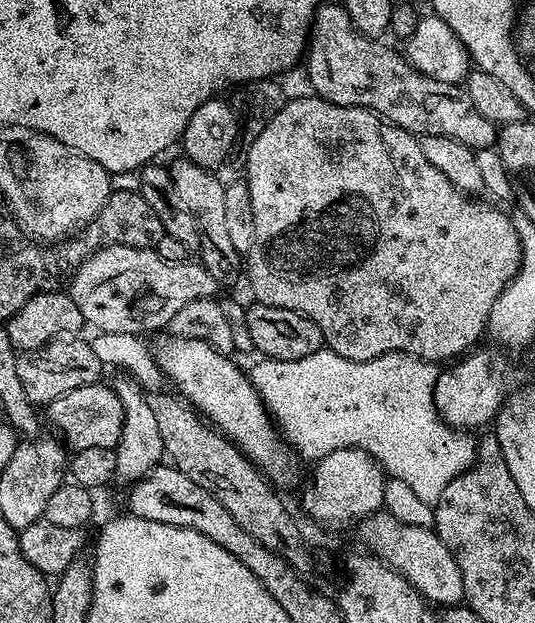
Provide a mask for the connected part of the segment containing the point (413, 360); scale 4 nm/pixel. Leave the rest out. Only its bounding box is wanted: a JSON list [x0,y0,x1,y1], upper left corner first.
[247,346,477,505]

